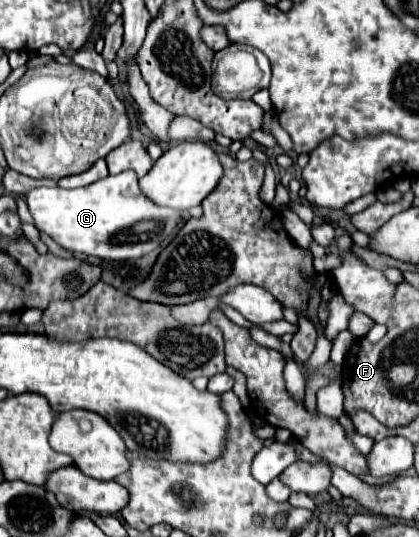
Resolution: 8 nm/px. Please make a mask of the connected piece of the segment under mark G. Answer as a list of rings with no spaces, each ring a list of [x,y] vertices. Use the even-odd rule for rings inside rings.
[[[125,170],[117,176],[107,176],[83,188],[35,188],[27,194],[27,206],[35,226],[49,234],[59,246],[73,254],[97,256],[103,260],[129,260],[141,258],[171,236],[175,226],[185,220],[187,212],[155,206],[139,190],[137,176]]]

